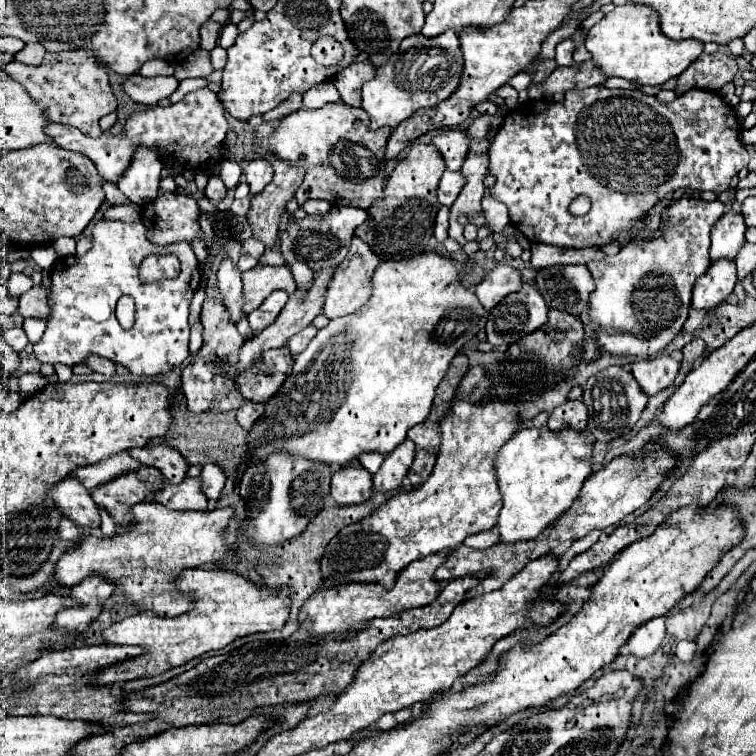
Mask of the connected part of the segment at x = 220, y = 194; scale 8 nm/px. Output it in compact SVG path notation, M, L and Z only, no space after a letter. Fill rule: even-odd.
M210 176L210 180L208 180L208 184L206 184L206 188L204 188L204 196L206 198L210 198L210 200L224 200L226 198L226 186L224 186L224 182L220 180L220 176Z

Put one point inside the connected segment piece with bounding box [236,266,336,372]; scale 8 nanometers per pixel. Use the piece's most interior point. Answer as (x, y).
(297, 314)

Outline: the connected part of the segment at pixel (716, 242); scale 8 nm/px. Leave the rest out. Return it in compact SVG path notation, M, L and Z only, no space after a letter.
M728 210L712 228L712 248L710 248L710 258L730 258L734 260L742 244L746 242L744 238L746 224L740 212Z

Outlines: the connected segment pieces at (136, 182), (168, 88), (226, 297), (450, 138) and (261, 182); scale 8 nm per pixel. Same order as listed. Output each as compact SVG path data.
M136 148L128 172L118 180L118 190L134 204L148 204L156 198L162 172L162 160L150 148Z
M140 74L130 76L124 82L124 90L128 96L140 104L156 106L158 100L170 98L170 94L178 88L178 80L172 76L156 76L156 78L144 78Z
M224 258L218 268L218 288L222 292L222 302L228 306L232 320L238 322L244 316L244 312L242 312L242 280L240 280L238 266L230 258Z
M442 130L432 138L432 144L442 152L448 170L460 170L464 156L468 156L468 138L464 130Z
M258 158L258 160L248 162L244 176L246 176L246 182L250 186L250 194L260 194L264 190L264 186L272 180L274 172L272 172L272 166L266 160Z

